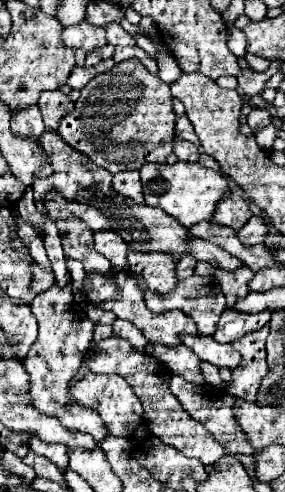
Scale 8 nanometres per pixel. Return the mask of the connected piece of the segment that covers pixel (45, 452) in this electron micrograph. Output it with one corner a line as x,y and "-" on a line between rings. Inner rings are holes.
30,434
30,450
40,454
40,456
50,458
58,468
66,468
68,466
66,446
62,446
62,444
46,444
36,434

